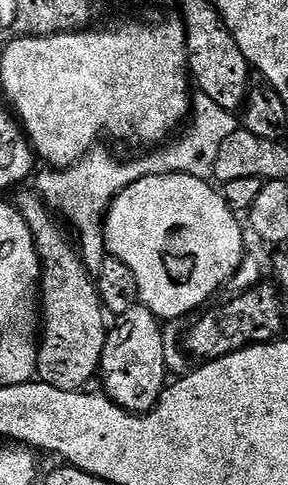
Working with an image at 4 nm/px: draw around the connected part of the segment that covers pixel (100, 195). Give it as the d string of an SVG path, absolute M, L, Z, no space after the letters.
M196 92L185 124L178 130L177 136L171 139L176 141L168 140L162 147L152 148L148 152L151 153L148 157L139 157L136 161L118 161L113 154L106 153L103 147L96 147L75 165L60 168L58 171L47 171L51 173L45 174L40 179L37 189L43 200L53 207L54 212L68 226L99 227L102 226L113 198L122 189L138 181L141 175L180 173L210 182L215 175L215 164L217 154L221 151L221 143L225 143L225 139L229 139L229 135L233 135L236 128L235 113L225 111L225 107L209 99L209 95Z

